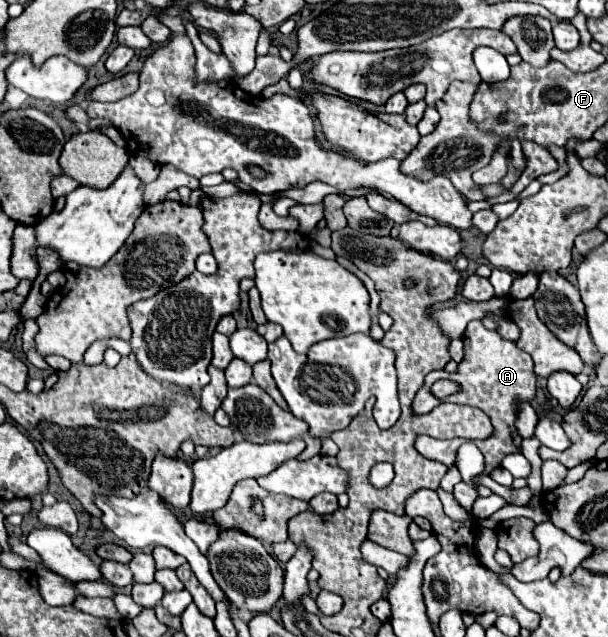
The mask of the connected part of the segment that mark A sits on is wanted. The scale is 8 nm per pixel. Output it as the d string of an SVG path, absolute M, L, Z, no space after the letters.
M474 320L468 324L466 332L464 332L464 358L458 364L456 372L446 372L446 370L438 370L438 372L430 372L424 380L424 386L418 390L416 398L414 398L414 412L416 414L428 414L434 410L434 406L442 404L444 400L436 398L432 394L432 384L440 378L450 378L454 382L460 382L462 392L450 396L450 402L458 402L458 404L470 404L470 406L478 406L482 412L486 412L494 424L494 434L486 440L476 440L478 450L484 454L484 474L492 474L494 470L502 468L502 460L508 454L520 452L520 444L522 444L522 436L516 430L516 418L518 418L518 408L524 402L532 402L536 396L536 374L534 374L534 366L532 366L532 358L530 354L516 350L514 342L506 342L498 336L498 332L494 330L486 330L480 320Z

